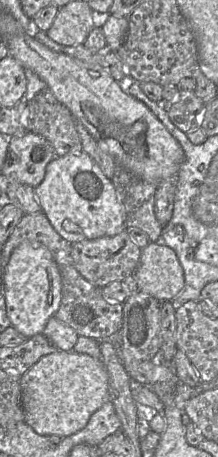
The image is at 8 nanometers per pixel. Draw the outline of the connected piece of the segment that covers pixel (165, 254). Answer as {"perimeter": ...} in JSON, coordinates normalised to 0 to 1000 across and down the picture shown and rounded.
{"perimeter":[[[734,523],[647,547],[615,595],[633,635],[729,661],[784,659],[844,630],[844,595],[794,545]]]}

